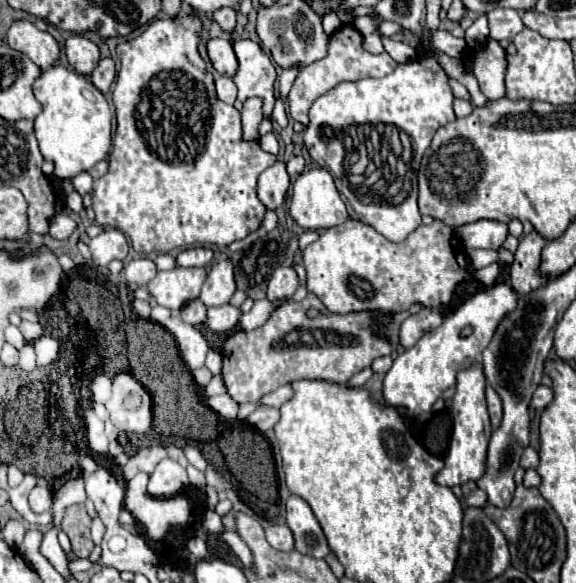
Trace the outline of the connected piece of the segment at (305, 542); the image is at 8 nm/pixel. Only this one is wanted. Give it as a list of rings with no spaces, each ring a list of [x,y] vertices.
[[[291,495],[287,501],[287,525],[293,531],[299,553],[323,559],[331,551],[309,503],[299,495]]]

